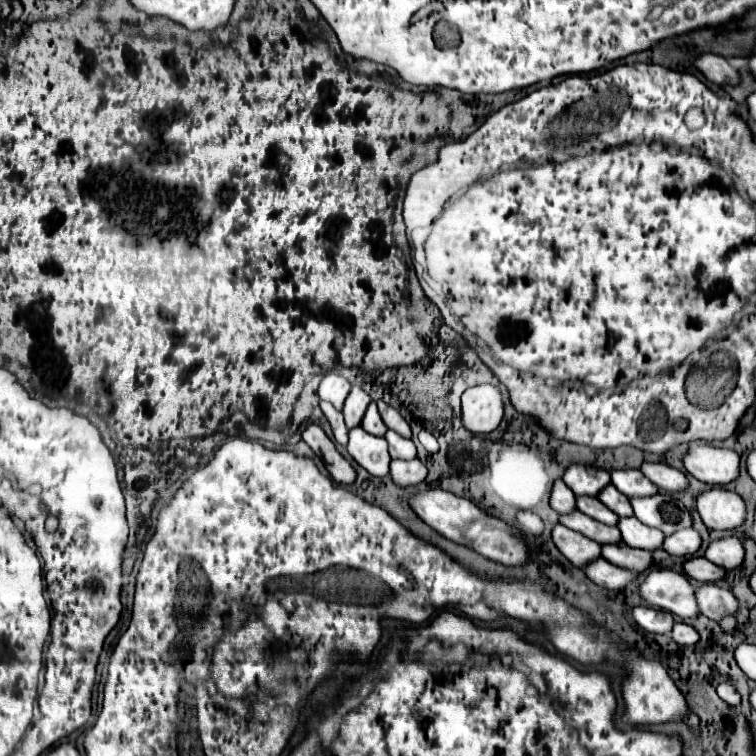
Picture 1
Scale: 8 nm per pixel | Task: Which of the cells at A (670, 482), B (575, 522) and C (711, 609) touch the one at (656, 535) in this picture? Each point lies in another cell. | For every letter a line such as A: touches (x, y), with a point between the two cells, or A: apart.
A: apart
B: touches (620, 533)
C: apart

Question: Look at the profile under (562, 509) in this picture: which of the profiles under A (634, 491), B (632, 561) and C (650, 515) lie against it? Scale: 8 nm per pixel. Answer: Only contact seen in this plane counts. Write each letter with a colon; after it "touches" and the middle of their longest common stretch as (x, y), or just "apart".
A: apart
B: apart
C: apart

